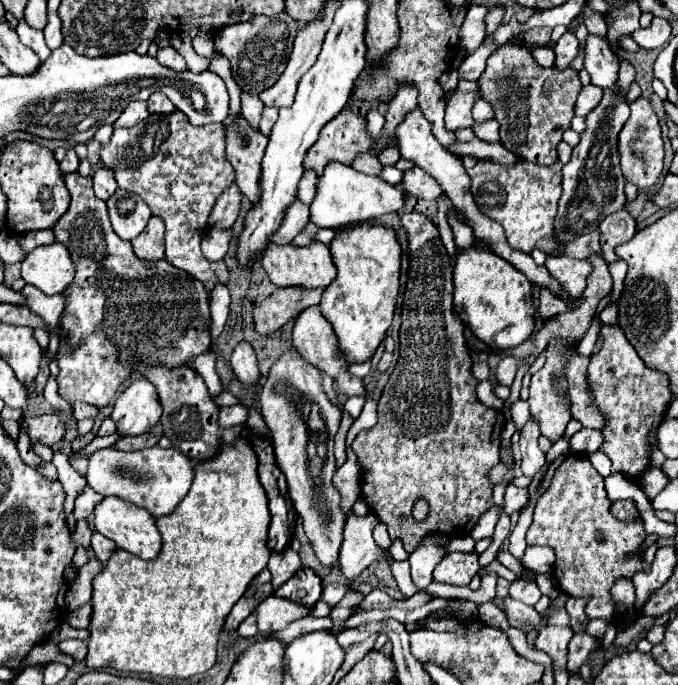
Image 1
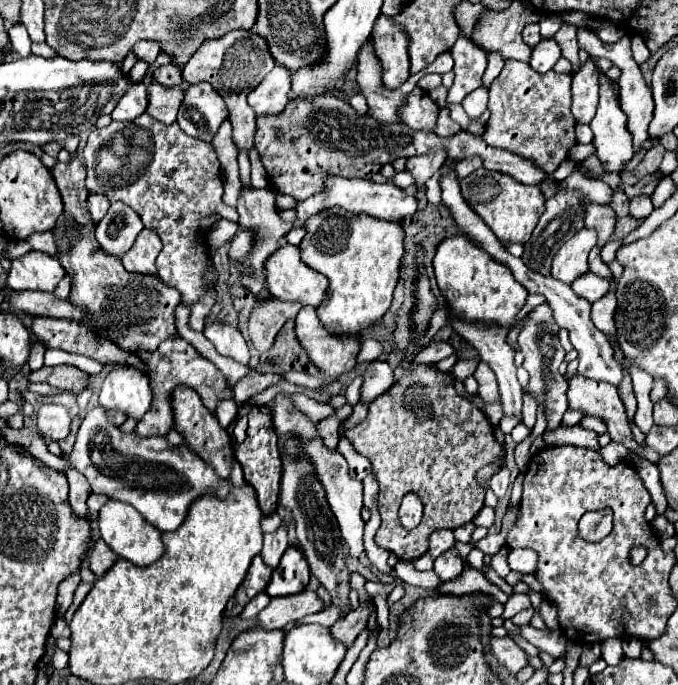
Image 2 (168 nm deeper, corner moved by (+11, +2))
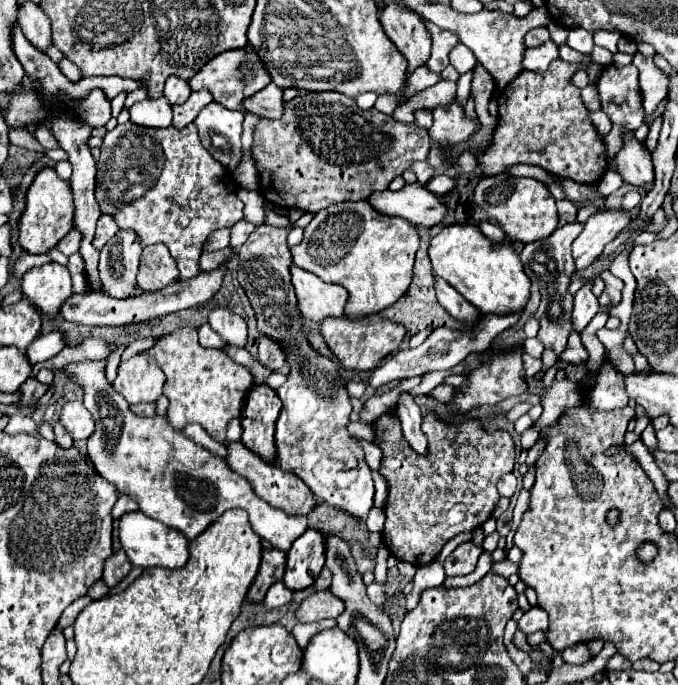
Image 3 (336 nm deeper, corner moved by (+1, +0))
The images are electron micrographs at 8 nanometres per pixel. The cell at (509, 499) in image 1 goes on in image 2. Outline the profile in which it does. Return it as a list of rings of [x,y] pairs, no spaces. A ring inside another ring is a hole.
[[[501,467],[501,471],[497,471],[497,473],[491,477],[489,487],[491,487],[493,493],[501,499],[501,497],[507,493],[507,487],[509,487],[509,469],[507,469],[507,467]]]

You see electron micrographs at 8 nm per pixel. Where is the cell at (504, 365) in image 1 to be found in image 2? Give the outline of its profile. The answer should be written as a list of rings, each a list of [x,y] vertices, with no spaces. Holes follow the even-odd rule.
[[[479,363],[477,371],[475,371],[475,379],[479,383],[479,389],[477,389],[477,395],[487,401],[487,403],[493,403],[495,399],[499,399],[499,387],[497,387],[497,379],[491,371],[491,367],[487,363]]]

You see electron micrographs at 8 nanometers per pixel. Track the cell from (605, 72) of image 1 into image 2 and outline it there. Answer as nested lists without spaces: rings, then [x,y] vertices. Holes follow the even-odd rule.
[[[601,73],[599,87],[601,99],[597,115],[591,123],[591,129],[595,133],[593,145],[597,147],[597,157],[605,171],[621,173],[635,155],[631,135],[627,129],[627,115],[621,111],[621,105],[615,97],[615,89],[605,73]]]

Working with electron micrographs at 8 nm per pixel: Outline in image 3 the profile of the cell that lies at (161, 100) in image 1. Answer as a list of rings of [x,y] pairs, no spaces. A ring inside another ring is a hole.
[[[205,89],[203,91],[193,91],[191,97],[183,105],[173,105],[173,127],[183,129],[185,125],[189,125],[197,117],[197,113],[205,105],[209,105],[211,101],[213,101],[213,97],[211,97],[209,91],[205,91]]]

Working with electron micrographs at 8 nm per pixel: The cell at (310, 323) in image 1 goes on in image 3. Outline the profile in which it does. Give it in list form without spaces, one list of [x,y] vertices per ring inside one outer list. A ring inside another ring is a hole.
[[[371,315],[365,319],[337,319],[337,317],[327,317],[327,321],[319,323],[321,335],[327,343],[327,347],[333,351],[333,355],[339,359],[339,363],[345,369],[355,369],[355,371],[371,371],[377,367],[377,363],[391,355],[393,351],[399,351],[399,345],[405,337],[405,329],[389,319],[381,319],[379,315]]]

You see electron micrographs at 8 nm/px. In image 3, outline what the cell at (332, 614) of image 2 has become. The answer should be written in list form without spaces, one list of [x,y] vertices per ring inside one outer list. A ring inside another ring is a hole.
[[[323,619],[323,621],[315,621],[315,623],[297,623],[297,625],[293,627],[291,635],[295,637],[297,645],[299,645],[301,649],[305,649],[309,637],[313,637],[315,633],[319,633],[319,631],[323,631],[323,629],[327,629],[327,627],[335,627],[335,625],[337,625],[335,619]]]

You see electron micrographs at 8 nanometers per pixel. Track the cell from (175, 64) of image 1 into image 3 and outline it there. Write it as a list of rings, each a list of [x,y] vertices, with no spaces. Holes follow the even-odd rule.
[[[169,77],[163,93],[169,99],[169,103],[183,103],[191,95],[191,87],[189,87],[187,81],[183,81],[179,77]]]

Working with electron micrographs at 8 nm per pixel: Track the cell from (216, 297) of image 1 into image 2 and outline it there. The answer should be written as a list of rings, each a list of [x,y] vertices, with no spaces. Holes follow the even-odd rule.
[[[221,401],[219,407],[217,407],[215,417],[217,417],[217,421],[227,429],[229,423],[233,423],[233,419],[235,419],[237,409],[239,409],[239,405],[237,405],[235,401]]]

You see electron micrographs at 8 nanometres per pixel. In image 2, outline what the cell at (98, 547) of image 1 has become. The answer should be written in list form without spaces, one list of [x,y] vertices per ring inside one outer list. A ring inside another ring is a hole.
[[[95,541],[87,557],[89,557],[89,567],[91,567],[91,571],[93,571],[97,577],[105,575],[105,573],[115,565],[115,561],[119,559],[119,557],[107,547],[105,541]]]

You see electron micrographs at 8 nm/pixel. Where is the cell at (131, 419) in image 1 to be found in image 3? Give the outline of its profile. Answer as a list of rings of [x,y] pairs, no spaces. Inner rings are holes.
[[[135,355],[129,361],[121,361],[113,389],[121,393],[129,405],[153,403],[161,397],[163,383],[163,371],[145,357]]]

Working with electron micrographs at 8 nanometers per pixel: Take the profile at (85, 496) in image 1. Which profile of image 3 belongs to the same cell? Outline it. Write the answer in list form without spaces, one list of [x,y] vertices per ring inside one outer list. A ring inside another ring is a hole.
[[[119,495],[119,499],[115,501],[111,513],[113,513],[115,519],[119,519],[123,513],[127,513],[127,511],[135,511],[135,509],[139,509],[139,507],[137,507],[137,503],[135,503],[133,499],[129,499],[127,495]]]

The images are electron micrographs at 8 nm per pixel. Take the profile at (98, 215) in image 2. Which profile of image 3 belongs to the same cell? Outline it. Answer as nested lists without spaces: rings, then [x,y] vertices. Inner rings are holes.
[[[101,215],[97,221],[97,233],[95,233],[95,247],[101,249],[115,233],[119,231],[119,225],[115,225],[115,219],[109,215]]]

